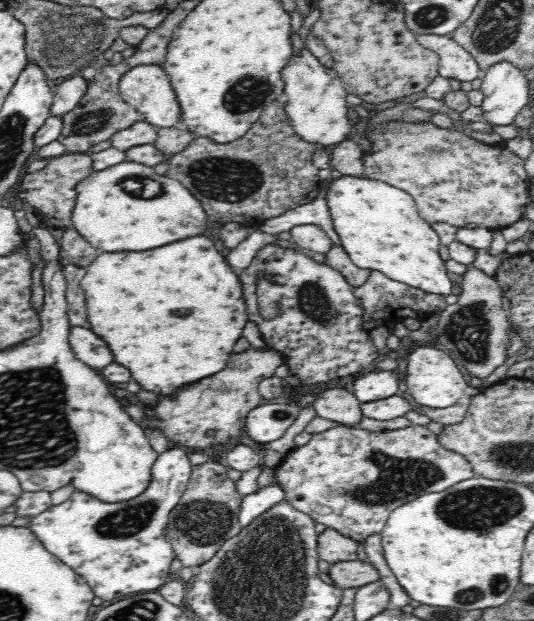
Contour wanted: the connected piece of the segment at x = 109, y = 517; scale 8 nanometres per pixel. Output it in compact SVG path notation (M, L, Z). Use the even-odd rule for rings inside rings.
M170 445L153 463L152 481L148 489L135 498L118 503L106 503L90 494L74 491L68 500L53 505L31 518L28 528L52 555L84 577L88 585L94 589L96 597L101 597L105 605L106 601L110 603L121 600L124 595L158 591L168 581L171 574L170 563L175 558L175 551L164 535L168 517L172 509L178 505L183 491L188 488L192 466L186 448Z

